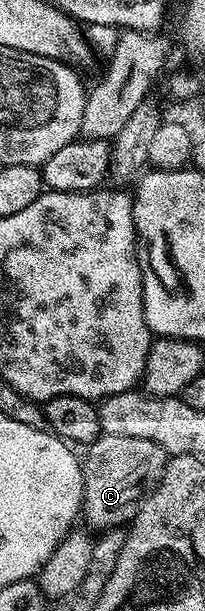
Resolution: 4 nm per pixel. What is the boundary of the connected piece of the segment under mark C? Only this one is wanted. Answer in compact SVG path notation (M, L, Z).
M102 435L94 444L87 446L85 453L88 454L83 454L82 457L84 471L82 521L85 521L83 524L92 531L127 526L136 516L140 502L159 485L170 456L165 449L158 447L158 443L150 443L150 439L129 439L127 435Z

